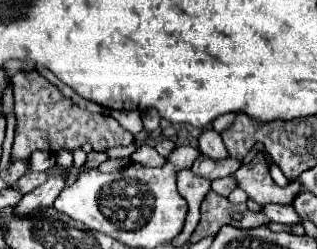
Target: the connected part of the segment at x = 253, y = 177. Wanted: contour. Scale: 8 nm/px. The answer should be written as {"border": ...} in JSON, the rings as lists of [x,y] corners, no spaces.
{"border":[[[265,161],[243,163],[231,177],[237,181],[237,187],[243,189],[247,197],[259,205],[291,205],[293,197],[301,191],[301,183],[297,181],[289,183],[287,187],[277,187],[269,175],[269,165]]]}

